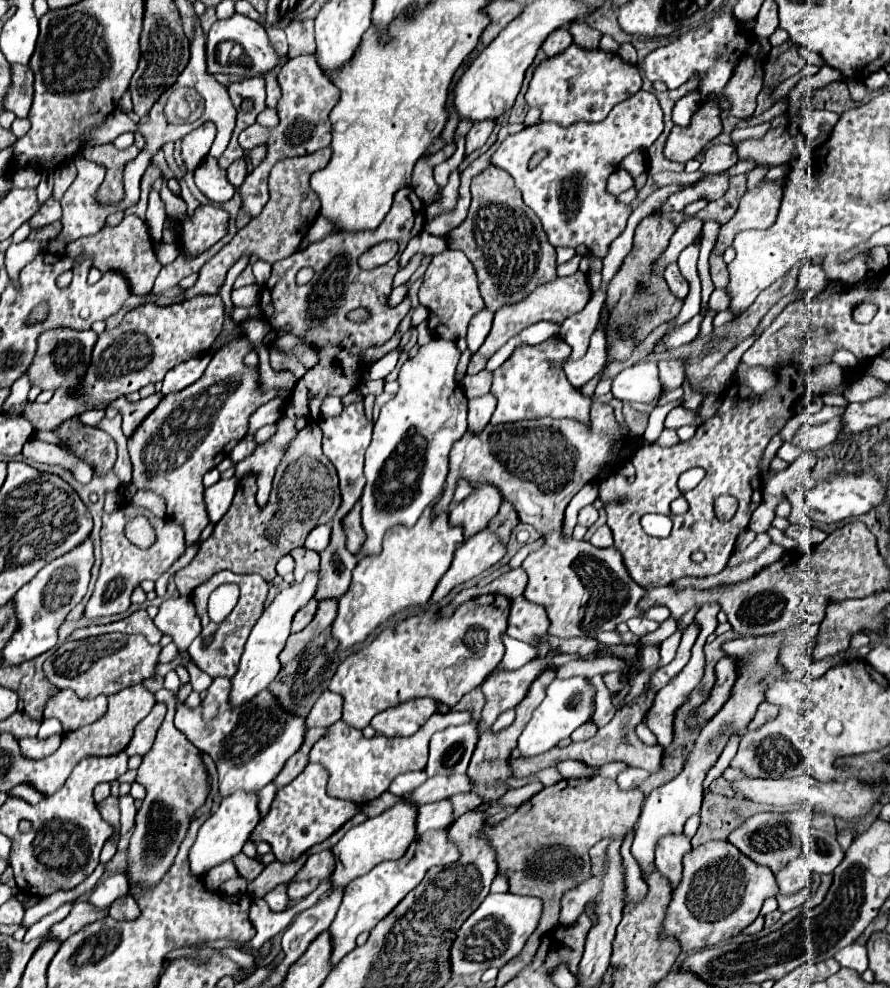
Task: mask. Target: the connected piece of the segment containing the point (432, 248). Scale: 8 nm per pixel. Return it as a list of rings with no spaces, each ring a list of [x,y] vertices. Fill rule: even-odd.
[[[422,232],[422,234],[414,236],[414,238],[408,242],[406,250],[402,252],[402,256],[400,256],[400,260],[398,260],[398,268],[402,270],[402,268],[412,260],[412,256],[416,256],[416,254],[436,256],[436,254],[440,254],[440,252],[444,252],[444,250],[446,250],[446,240],[444,240],[444,238],[434,238],[432,234]]]

